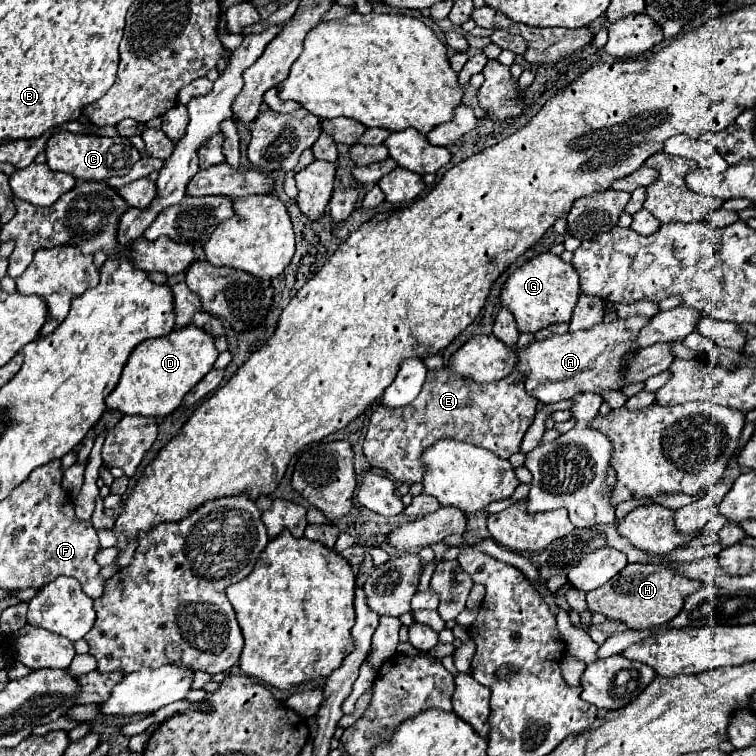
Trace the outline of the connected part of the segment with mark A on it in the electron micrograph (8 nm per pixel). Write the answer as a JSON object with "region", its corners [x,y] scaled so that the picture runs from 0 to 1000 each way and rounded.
{"region":[[[851,418],[816,421],[813,426],[795,426],[771,439],[750,439],[734,442],[716,452],[702,452],[694,460],[684,463],[684,479],[679,492],[689,492],[694,497],[694,516],[700,524],[710,526],[716,534],[731,534],[739,529],[755,529],[766,516],[769,519],[792,519],[792,516],[821,516],[827,505],[821,505],[819,495],[824,489],[824,471],[840,463],[837,450],[845,437],[856,429]]]}

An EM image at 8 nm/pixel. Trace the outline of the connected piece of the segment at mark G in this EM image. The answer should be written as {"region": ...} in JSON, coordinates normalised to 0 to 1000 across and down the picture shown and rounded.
{"region":[[[721,333],[687,352],[665,376],[660,389],[663,407],[679,413],[687,439],[710,439],[734,426],[753,426],[766,394],[766,365],[761,354],[739,339]]]}

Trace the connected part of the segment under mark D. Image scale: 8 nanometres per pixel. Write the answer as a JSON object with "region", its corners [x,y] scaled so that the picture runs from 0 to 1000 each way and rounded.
{"region":[[[258,429],[229,437],[216,447],[187,452],[171,471],[155,513],[142,524],[142,540],[155,540],[163,549],[224,550],[234,542],[245,521],[282,487],[290,466],[282,444]]]}

